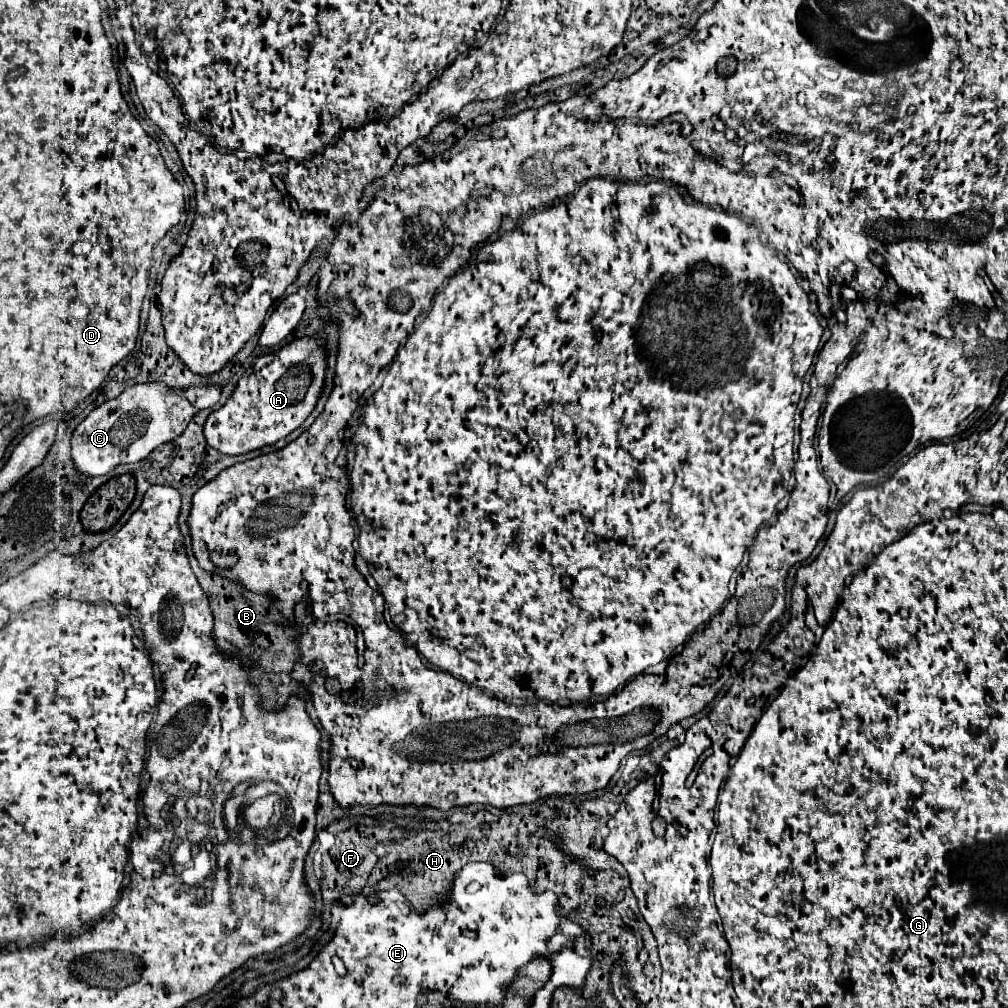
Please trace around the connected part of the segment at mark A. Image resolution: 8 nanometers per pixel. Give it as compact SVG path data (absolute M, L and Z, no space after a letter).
M300 337L290 341L276 353L272 363L258 371L250 369L244 373L232 397L220 409L210 413L204 425L206 441L220 453L242 455L290 435L306 421L322 397L326 369L328 363L324 339Z

